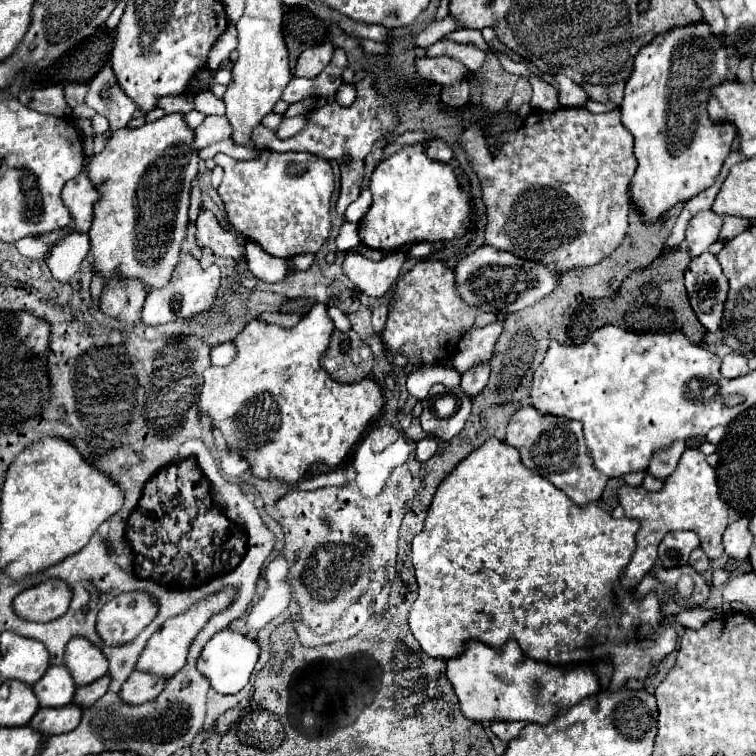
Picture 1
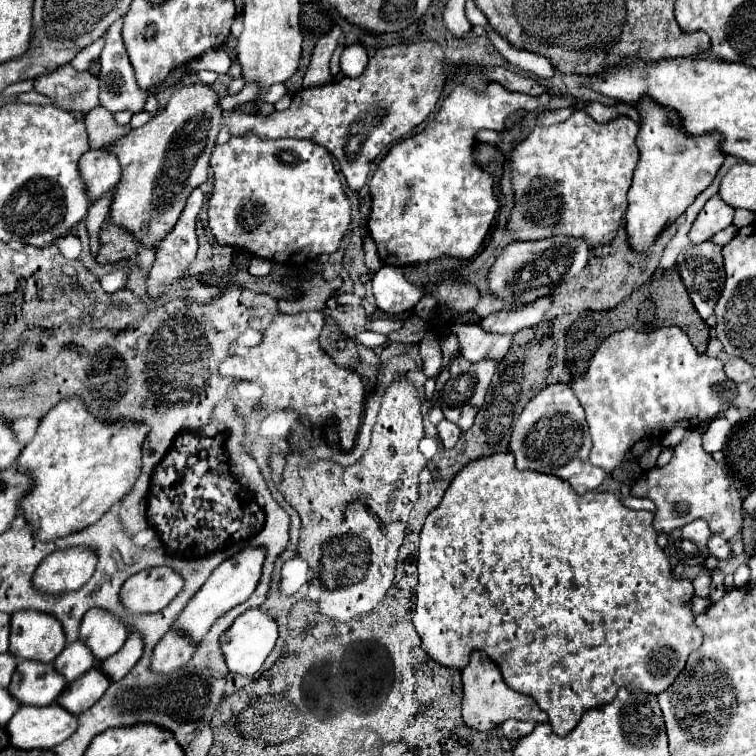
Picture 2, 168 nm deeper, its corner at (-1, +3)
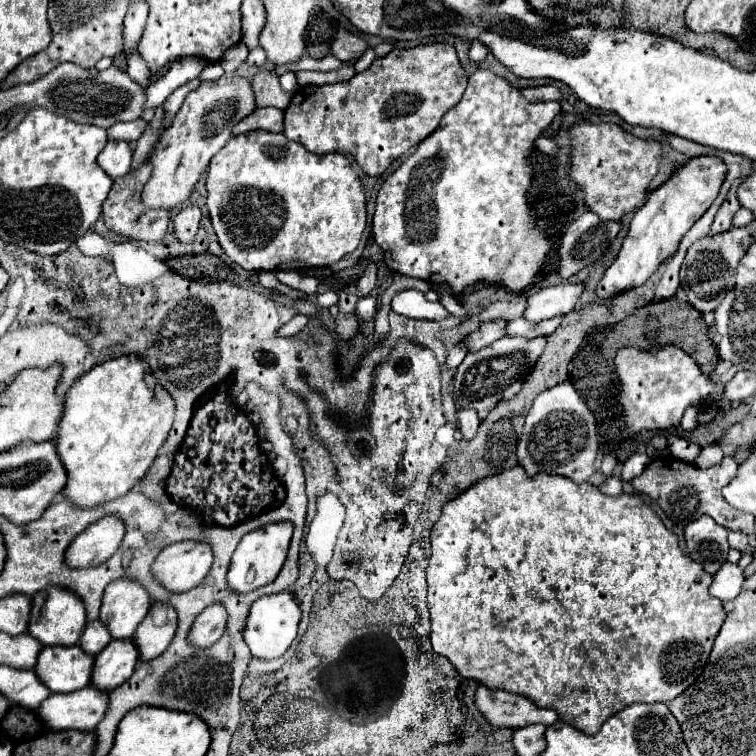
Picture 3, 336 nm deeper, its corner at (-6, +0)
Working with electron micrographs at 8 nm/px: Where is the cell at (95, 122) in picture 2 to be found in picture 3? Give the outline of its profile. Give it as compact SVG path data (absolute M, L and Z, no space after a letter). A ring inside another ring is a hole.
M136 118L136 120L130 120L130 122L120 122L120 124L114 124L112 128L108 128L108 138L112 140L124 140L124 142L134 142L138 140L138 136L142 134L146 122L142 118Z

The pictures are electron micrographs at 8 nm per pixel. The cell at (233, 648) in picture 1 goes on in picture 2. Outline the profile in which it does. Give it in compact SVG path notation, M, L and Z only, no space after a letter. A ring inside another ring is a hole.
M253 607L253 609L247 609L245 613L241 613L235 619L235 623L221 637L221 649L225 653L225 661L227 661L229 671L235 673L235 675L257 673L263 667L269 653L273 651L273 647L277 643L277 637L279 637L277 621L267 611L263 611L259 607Z

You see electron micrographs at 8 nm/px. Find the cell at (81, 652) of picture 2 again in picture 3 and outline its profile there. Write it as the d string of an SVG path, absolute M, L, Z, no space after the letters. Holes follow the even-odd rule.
M94 620L86 626L84 634L80 636L78 646L82 648L82 652L88 652L90 656L98 656L102 652L102 648L106 648L108 642L110 642L110 634L108 634L106 626L100 620Z

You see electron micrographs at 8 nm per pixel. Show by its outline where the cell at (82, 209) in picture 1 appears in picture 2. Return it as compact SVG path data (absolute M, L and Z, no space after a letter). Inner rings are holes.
M87 151L81 157L79 165L91 201L97 201L121 179L121 165L117 161L117 155L111 151Z

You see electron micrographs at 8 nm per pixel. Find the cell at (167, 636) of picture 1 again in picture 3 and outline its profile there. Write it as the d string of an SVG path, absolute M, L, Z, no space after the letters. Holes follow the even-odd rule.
M280 522L280 524L268 524L264 528L258 528L254 532L246 534L240 540L240 544L232 556L230 568L228 568L228 576L226 576L228 590L232 590L236 594L250 594L250 592L270 584L278 576L278 572L286 560L292 530L294 528L290 522Z

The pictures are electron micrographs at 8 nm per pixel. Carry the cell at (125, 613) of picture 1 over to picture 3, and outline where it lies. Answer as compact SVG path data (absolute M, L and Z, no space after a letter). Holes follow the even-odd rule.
M178 542L164 552L152 564L154 580L170 594L184 594L196 588L212 566L212 552L202 542Z

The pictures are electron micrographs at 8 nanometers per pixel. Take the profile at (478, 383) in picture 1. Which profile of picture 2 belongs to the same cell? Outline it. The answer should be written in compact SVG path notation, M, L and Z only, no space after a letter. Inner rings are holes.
M457 323L451 327L451 331L457 335L461 345L461 355L469 357L469 361L481 361L485 357L505 357L505 353L511 347L513 333L501 335L501 333L489 333L479 323Z

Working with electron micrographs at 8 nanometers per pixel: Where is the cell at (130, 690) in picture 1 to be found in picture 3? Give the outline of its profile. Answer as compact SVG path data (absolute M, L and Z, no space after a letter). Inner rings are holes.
M218 604L206 608L192 624L188 632L188 644L192 648L212 646L226 630L226 610Z

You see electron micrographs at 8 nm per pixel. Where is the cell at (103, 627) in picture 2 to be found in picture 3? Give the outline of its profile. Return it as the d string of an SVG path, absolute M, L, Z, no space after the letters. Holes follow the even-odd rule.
M116 580L104 590L98 620L108 624L112 640L128 640L148 614L150 606L150 596L138 582Z

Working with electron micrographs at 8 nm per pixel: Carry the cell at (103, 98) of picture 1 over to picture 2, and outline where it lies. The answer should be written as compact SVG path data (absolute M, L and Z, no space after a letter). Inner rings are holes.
M117 19L109 31L107 31L107 37L105 37L105 47L103 47L103 53L101 53L101 73L97 75L99 77L99 83L101 83L101 105L113 113L117 111L143 111L143 105L145 105L145 93L139 89L137 81L135 81L135 73L133 73L133 67L129 63L129 57L127 57L127 51L125 51L125 45L123 45L123 37L121 37L121 29L123 29L123 19Z

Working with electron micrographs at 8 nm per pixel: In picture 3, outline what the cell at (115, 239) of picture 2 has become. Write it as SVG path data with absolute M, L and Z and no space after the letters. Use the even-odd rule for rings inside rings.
M144 164L136 174L126 174L122 178L114 180L110 194L102 204L104 224L114 234L120 234L130 240L140 240L140 242L160 242L166 236L170 214L166 210L150 210L140 204L140 192L142 192L142 186L148 178L150 178L150 166Z

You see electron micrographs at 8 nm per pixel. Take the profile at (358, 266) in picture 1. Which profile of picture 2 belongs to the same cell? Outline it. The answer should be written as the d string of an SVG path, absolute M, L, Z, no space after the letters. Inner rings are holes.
M383 265L373 277L373 295L383 313L401 315L419 303L423 297L423 285L409 283L399 267Z

